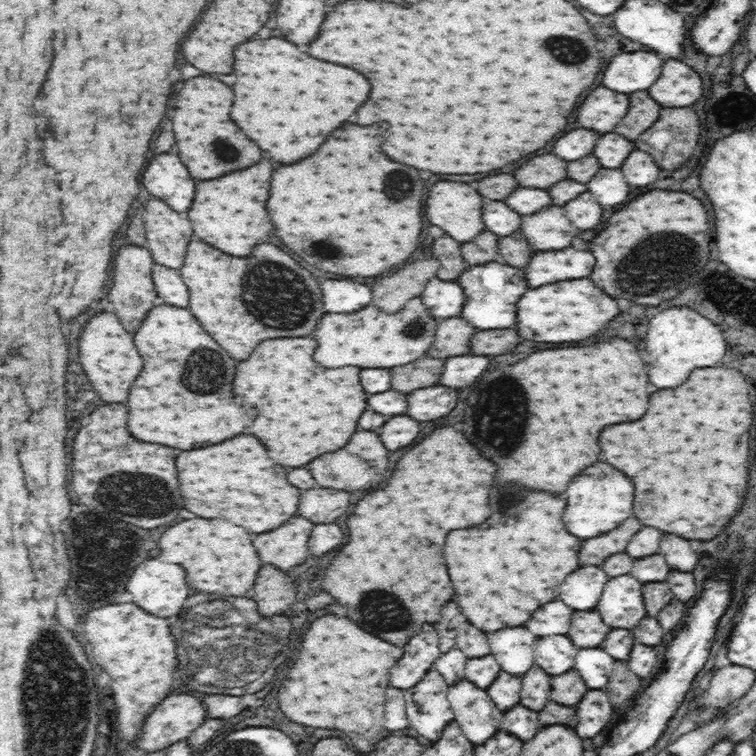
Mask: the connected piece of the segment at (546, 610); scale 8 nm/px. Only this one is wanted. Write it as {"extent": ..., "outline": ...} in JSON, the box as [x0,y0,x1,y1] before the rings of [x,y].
{"extent":[526,600,572,636],"outline":[[[560,600],[548,602],[536,610],[532,620],[526,622],[526,628],[536,636],[550,636],[550,634],[566,634],[570,630],[572,608]]]}

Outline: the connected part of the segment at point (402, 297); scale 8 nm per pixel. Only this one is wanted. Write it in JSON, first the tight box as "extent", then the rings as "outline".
{"extent":[372,260,440,314],"outline":[[[416,260],[392,276],[378,278],[372,288],[372,302],[386,314],[398,312],[411,298],[420,297],[431,278],[436,277],[440,261]]]}

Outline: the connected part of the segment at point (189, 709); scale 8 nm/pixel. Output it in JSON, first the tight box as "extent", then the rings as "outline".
{"extent":[135,694,208,753],"outline":[[[174,694],[164,698],[148,716],[142,726],[139,737],[135,740],[136,750],[145,753],[159,752],[172,746],[175,742],[186,740],[193,730],[196,730],[208,719],[206,709],[201,696],[190,696],[190,694]]]}

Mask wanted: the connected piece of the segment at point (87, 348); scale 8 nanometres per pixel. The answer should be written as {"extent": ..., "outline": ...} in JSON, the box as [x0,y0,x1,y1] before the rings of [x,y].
{"extent":[78,312,142,402],"outline":[[[102,312],[86,322],[78,338],[78,360],[86,376],[90,378],[94,390],[106,402],[126,402],[128,388],[142,370],[142,358],[134,346],[132,334],[128,334],[122,328],[120,320],[110,312]]]}

